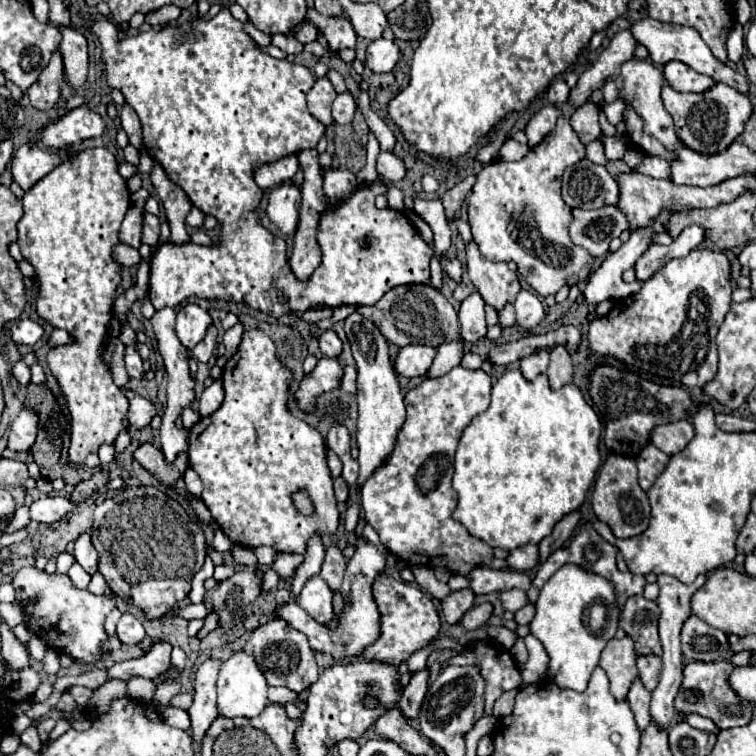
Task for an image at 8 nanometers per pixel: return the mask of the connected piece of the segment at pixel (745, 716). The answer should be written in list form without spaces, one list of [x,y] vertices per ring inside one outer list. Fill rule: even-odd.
[[[693,661],[687,663],[683,667],[683,683],[681,689],[675,697],[675,709],[681,715],[701,715],[701,717],[709,717],[719,729],[733,729],[733,727],[743,727],[751,721],[753,715],[753,707],[749,701],[741,701],[741,697],[737,697],[737,693],[733,693],[729,689],[729,673],[731,673],[733,665],[729,665],[729,661],[713,661],[713,663],[701,663],[701,661]]]

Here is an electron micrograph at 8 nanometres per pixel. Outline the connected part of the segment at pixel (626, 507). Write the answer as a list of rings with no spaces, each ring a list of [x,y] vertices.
[[[611,453],[607,457],[607,461],[597,471],[591,503],[595,515],[601,521],[605,521],[613,529],[613,533],[621,539],[641,535],[649,527],[649,517],[651,517],[649,499],[647,493],[637,483],[637,465],[635,459],[631,457],[617,457],[617,453]]]

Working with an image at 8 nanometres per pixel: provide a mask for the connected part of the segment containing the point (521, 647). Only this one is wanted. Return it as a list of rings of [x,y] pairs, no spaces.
[[[519,637],[517,639],[517,643],[513,645],[513,649],[511,649],[511,655],[513,655],[513,659],[515,659],[515,663],[521,667],[521,665],[525,665],[525,661],[527,661],[527,657],[529,657],[529,653],[527,653],[527,649],[525,649],[525,643],[523,643],[523,639]]]

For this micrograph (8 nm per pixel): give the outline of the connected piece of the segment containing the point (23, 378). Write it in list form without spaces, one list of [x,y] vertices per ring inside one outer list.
[[[17,361],[17,363],[13,365],[11,375],[17,379],[17,383],[21,383],[21,385],[29,385],[31,375],[29,375],[29,367],[27,367],[23,361]]]

